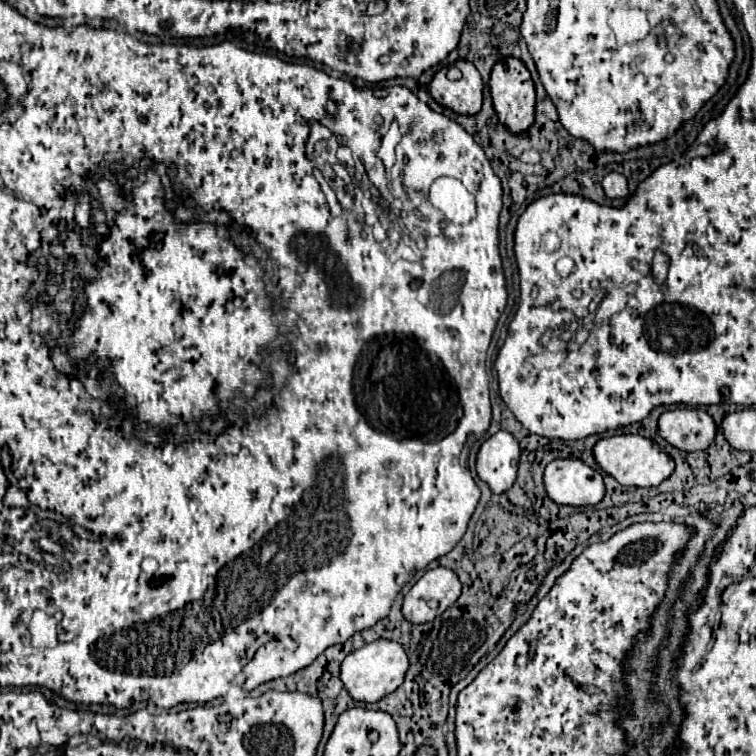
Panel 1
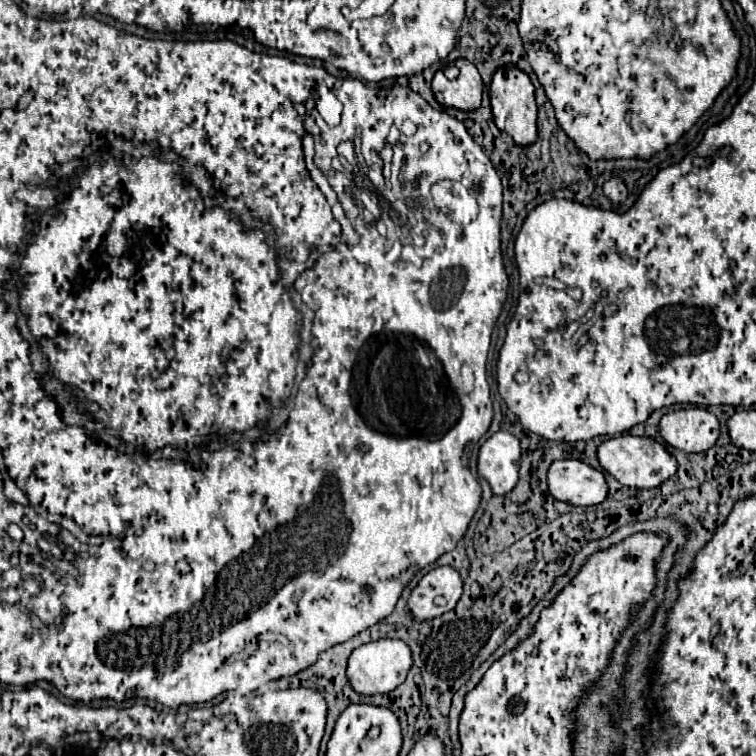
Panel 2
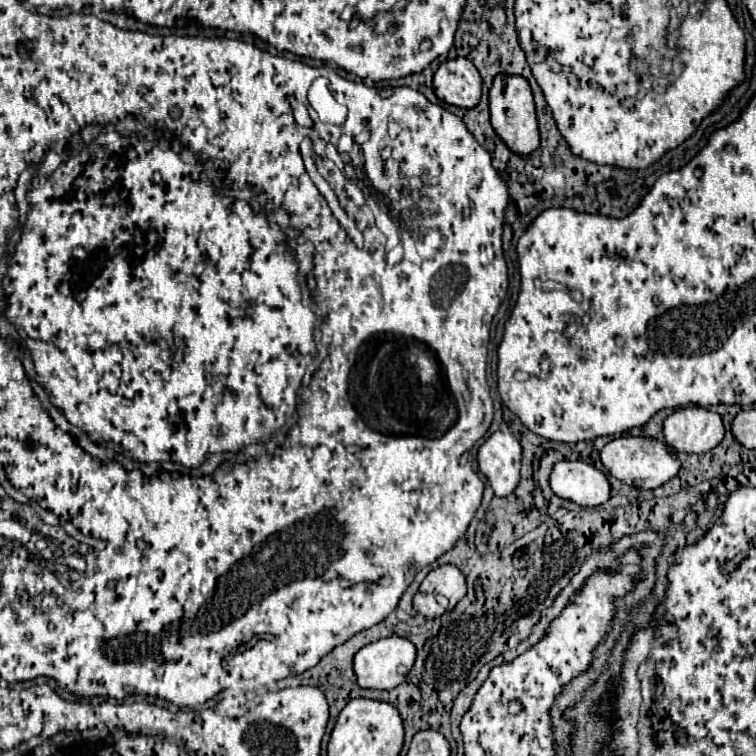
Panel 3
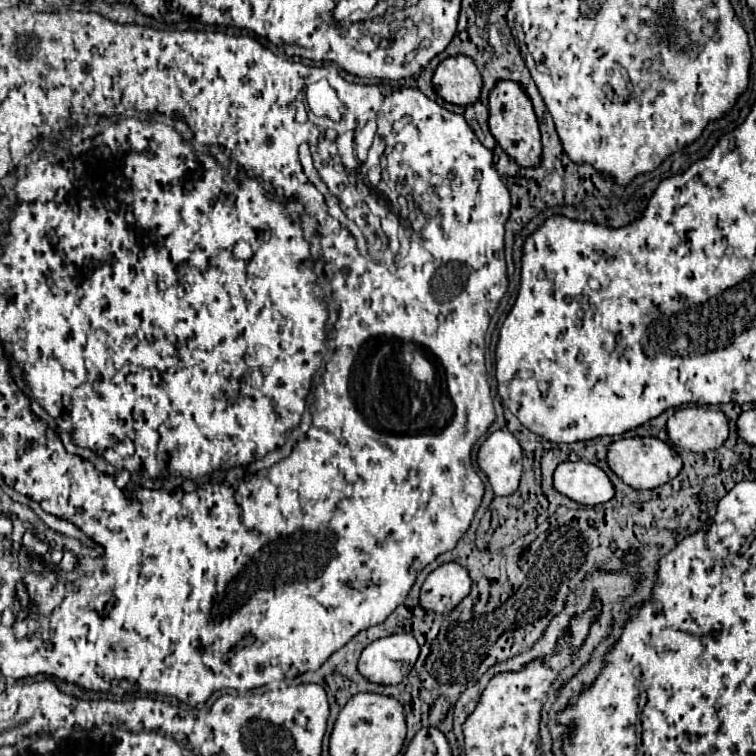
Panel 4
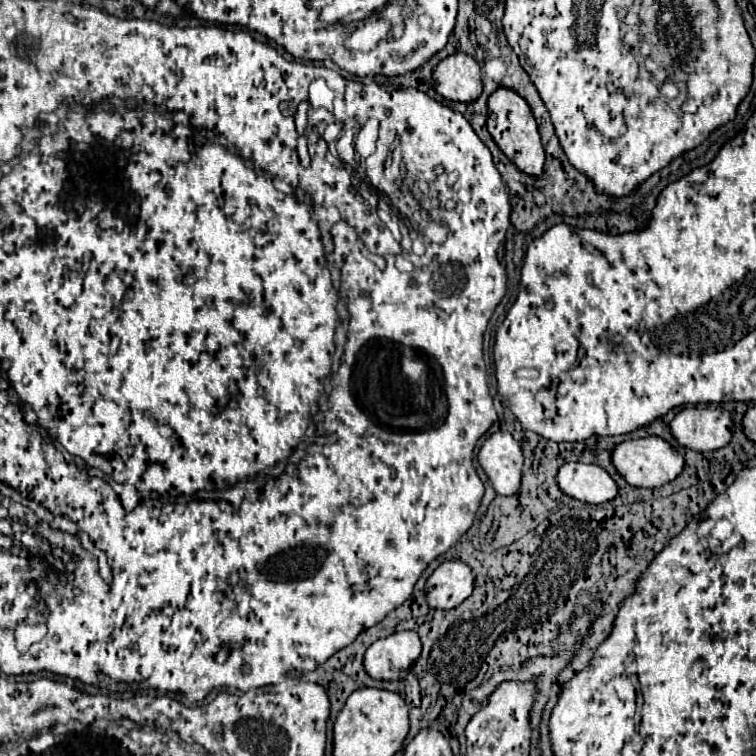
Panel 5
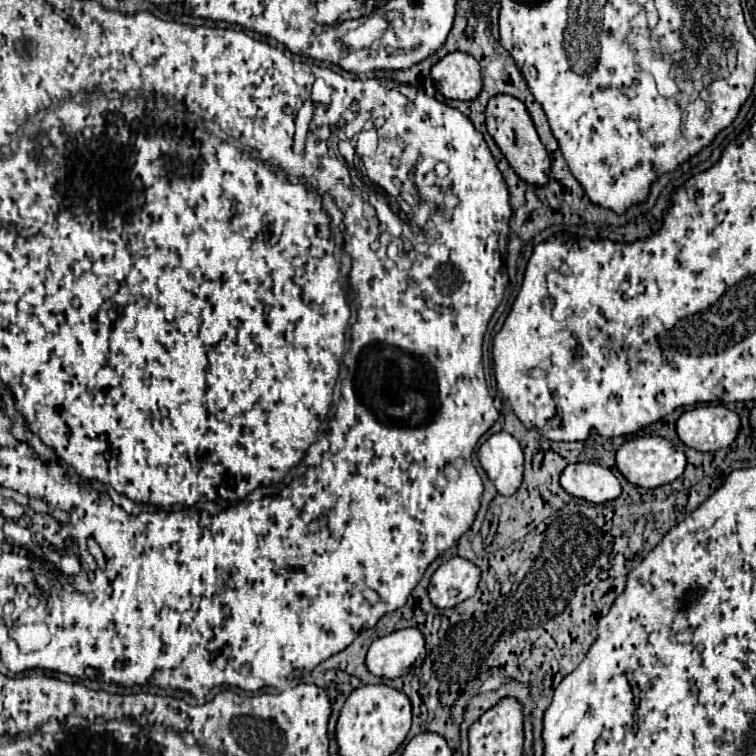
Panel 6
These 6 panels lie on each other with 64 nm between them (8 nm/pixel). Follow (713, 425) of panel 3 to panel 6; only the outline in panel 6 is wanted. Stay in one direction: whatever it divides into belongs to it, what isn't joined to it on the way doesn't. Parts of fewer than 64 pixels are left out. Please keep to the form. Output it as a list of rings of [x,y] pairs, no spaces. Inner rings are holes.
[[[722,404],[696,406],[678,418],[676,432],[686,446],[700,452],[716,452],[736,440],[740,416]]]

